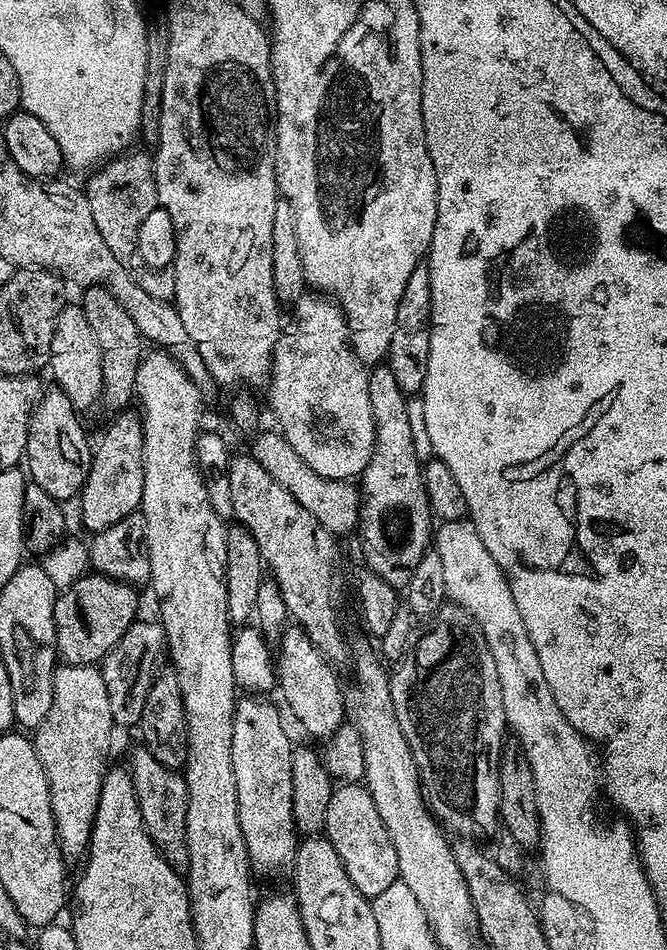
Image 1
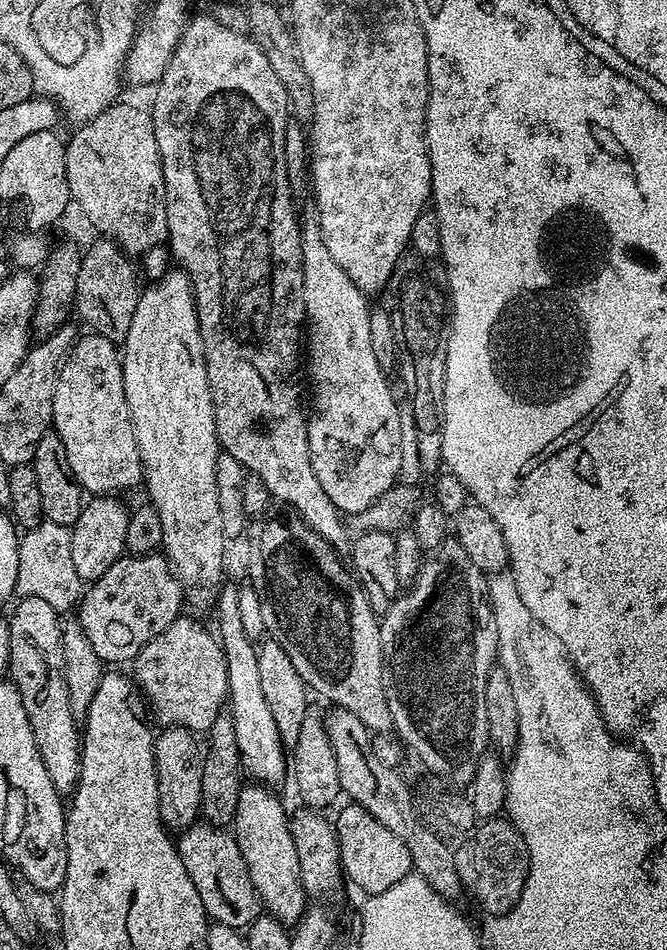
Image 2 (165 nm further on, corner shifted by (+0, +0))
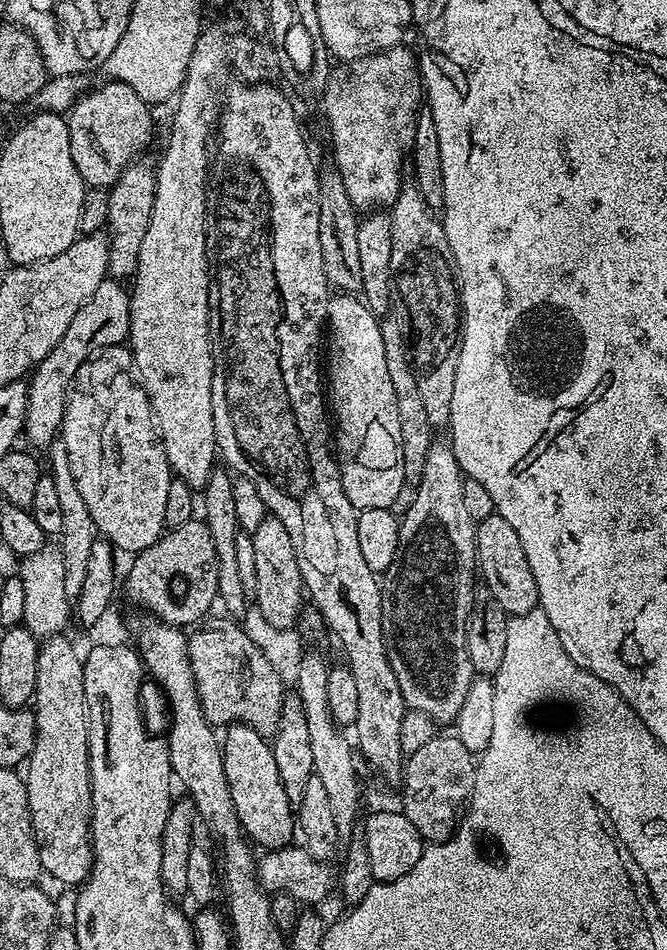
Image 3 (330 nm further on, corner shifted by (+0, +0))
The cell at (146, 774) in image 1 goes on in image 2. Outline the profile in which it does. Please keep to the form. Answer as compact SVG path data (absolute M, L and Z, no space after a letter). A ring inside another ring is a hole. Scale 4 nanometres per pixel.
M197 822L183 829L179 836L175 841L176 849L182 858L182 866L186 866L186 874L190 874L190 882L194 882L194 890L198 890L198 898L202 898L209 921L239 930L247 929L262 915L262 905L254 890L254 882L250 882L250 870L246 870L246 858L242 858L242 850L238 850L235 835L223 827Z

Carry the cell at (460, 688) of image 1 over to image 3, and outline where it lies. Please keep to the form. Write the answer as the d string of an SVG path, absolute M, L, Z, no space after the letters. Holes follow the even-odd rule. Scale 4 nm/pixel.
M433 442L430 454L426 454L426 466L422 470L422 478L416 487L414 502L410 502L399 517L398 554L394 554L394 562L390 562L387 572L382 576L382 634L386 646L386 658L390 662L390 670L394 670L394 678L398 678L398 690L402 690L405 705L411 711L425 712L437 725L451 725L455 721L458 710L462 710L462 701L466 698L466 690L470 690L470 682L474 678L470 654L466 650L466 626L476 602L476 589L478 587L478 565L476 562L476 527L477 521L470 518L468 503L464 497L465 475L461 472L458 462L454 458L451 443Z

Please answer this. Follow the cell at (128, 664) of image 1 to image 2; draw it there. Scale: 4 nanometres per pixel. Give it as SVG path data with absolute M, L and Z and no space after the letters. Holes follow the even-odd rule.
M181 614L136 655L135 683L144 691L161 725L207 733L225 707L228 695L228 663L220 641L188 614Z

